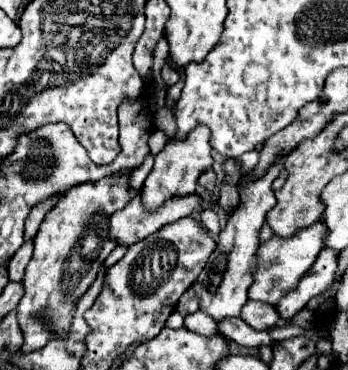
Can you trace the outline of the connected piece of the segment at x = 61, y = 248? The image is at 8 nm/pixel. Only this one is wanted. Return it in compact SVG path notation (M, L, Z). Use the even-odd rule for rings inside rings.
M104 177L96 183L84 183L68 189L58 205L42 221L34 237L34 253L24 273L24 295L18 303L18 323L24 333L22 353L42 349L52 337L64 339L70 335L72 311L78 299L90 289L98 277L102 261L116 245L104 235L104 221L114 211L124 209L130 201L130 177ZM46 309L46 311L42 311ZM44 317L48 317L44 321Z

